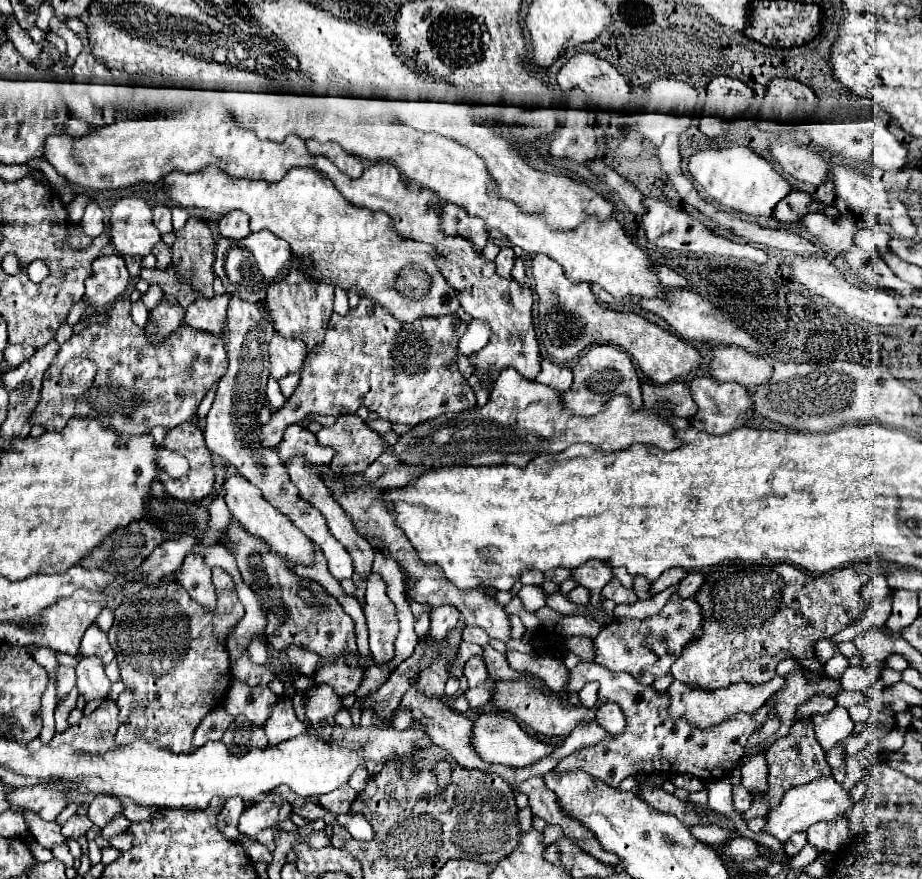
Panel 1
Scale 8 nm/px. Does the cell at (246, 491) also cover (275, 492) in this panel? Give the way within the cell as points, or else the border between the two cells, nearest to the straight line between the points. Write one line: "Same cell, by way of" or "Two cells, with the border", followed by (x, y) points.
Two cells, with the border (235, 466), (244, 478), (247, 478), (254, 486), (260, 489), (260, 492), (270, 504), (273, 504), (282, 514), (288, 517)

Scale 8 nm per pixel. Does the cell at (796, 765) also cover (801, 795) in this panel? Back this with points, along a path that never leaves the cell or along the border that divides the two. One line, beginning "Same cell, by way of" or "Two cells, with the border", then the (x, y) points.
Two cells, with the border (769, 809), (777, 808), (779, 803), (782, 803), (782, 798), (784, 798), (788, 790), (796, 786), (806, 785), (815, 779), (830, 775), (831, 773)

